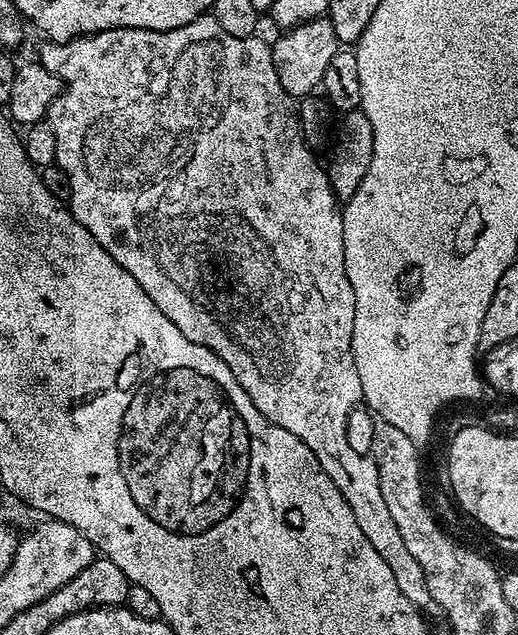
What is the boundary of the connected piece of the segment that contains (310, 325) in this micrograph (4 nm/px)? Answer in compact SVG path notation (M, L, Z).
M210 16L195 18L190 24L186 24L182 28L174 28L173 30L118 28L117 30L103 30L97 34L82 34L79 38L71 38L69 42L45 41L43 45L44 47L41 48L40 55L38 55L39 63L46 67L49 72L59 75L66 83L63 89L61 89L60 96L50 104L46 120L50 124L50 128L54 128L54 141L58 143L55 165L60 166L62 172L66 172L66 176L70 180L70 192L72 193L70 209L72 215L78 220L78 224L82 224L82 228L86 228L86 232L90 232L90 236L94 241L102 244L102 248L106 248L106 252L110 252L110 256L114 256L114 260L118 260L118 264L122 264L122 268L126 268L126 272L130 272L130 276L134 276L134 280L138 280L142 292L146 292L146 296L150 296L150 300L154 300L154 304L158 304L162 316L166 316L166 320L172 320L175 326L181 330L182 336L186 336L186 340L194 340L194 344L202 344L202 348L210 348L210 352L214 352L214 356L218 356L224 361L226 368L230 368L230 372L234 372L234 380L238 380L238 384L242 384L246 396L250 396L254 408L258 408L258 412L262 412L262 416L266 416L266 420L278 424L278 428L286 428L286 432L294 432L294 436L298 436L298 440L302 440L302 444L306 444L306 448L310 448L310 452L314 452L314 456L318 456L318 464L322 464L326 476L330 476L330 480L334 480L334 488L338 488L338 492L342 492L346 504L350 504L350 508L358 520L358 528L362 528L362 532L366 535L366 540L370 540L370 544L374 544L378 556L382 556L382 560L386 560L386 564L390 564L390 572L394 572L394 580L398 580L398 589L401 590L402 596L406 596L406 600L410 600L410 604L414 604L417 610L425 615L439 615L440 605L434 600L434 596L430 596L430 584L426 584L426 572L422 572L422 564L418 564L418 560L414 560L414 555L406 548L401 534L398 533L398 524L394 524L394 516L390 516L390 508L382 497L382 484L378 480L376 461L367 453L359 454L352 447L351 440L348 439L348 417L351 416L352 409L356 405L361 405L364 393L362 392L362 380L358 376L358 368L354 364L354 352L352 351L352 337L354 336L354 288L350 288L350 276L346 276L344 219L338 213L338 199L334 191L332 191L332 182L328 179L328 171L322 165L322 162L320 166L319 160L312 155L315 153L310 149L304 137L304 132L300 129L300 116L297 103L288 95L286 88L282 88L282 83L278 80L278 72L274 72L271 45L267 41L264 43L260 39L260 36L250 38L230 36L230 32L225 32L218 25L218 20L214 20Z

